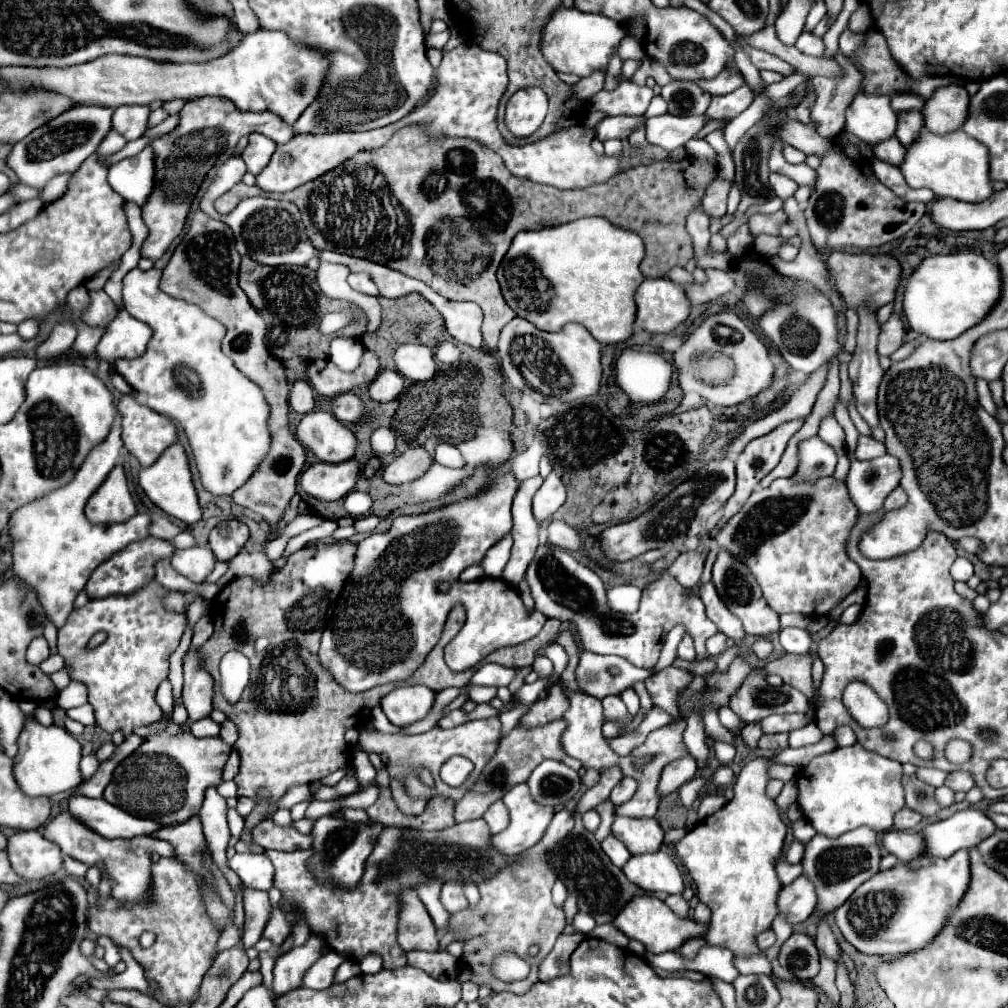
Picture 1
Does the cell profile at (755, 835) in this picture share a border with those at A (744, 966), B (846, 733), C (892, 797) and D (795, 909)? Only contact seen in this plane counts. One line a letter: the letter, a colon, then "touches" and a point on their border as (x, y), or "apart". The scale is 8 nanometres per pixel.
A: touches (746, 955)
B: touches (835, 740)
C: touches (817, 757)
D: touches (777, 899)

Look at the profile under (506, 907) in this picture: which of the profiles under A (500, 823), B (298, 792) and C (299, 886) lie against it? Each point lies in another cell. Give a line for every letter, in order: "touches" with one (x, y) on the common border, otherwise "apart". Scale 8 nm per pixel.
A: apart
B: apart
C: touches (498, 870)

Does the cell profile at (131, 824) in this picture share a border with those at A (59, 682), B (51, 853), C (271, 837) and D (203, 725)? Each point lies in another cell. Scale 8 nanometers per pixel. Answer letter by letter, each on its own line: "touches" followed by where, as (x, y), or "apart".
A: apart
B: apart
C: apart
D: apart

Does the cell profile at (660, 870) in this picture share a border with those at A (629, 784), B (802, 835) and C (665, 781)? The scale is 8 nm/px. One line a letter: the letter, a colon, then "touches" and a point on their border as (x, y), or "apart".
A: apart
B: apart
C: apart

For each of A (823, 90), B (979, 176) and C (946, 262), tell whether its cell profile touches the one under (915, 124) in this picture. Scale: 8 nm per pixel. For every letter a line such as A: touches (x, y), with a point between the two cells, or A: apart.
A: apart
B: touches (916, 138)
C: apart

